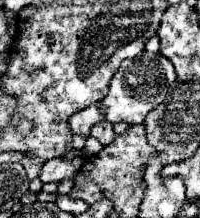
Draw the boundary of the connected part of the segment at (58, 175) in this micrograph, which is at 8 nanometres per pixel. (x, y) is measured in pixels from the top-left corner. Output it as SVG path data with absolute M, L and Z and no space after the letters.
M53 158L53 160L45 162L39 178L43 184L47 184L47 182L61 182L65 178L73 178L75 174L77 174L77 170L73 168L71 162L63 160L63 158Z

